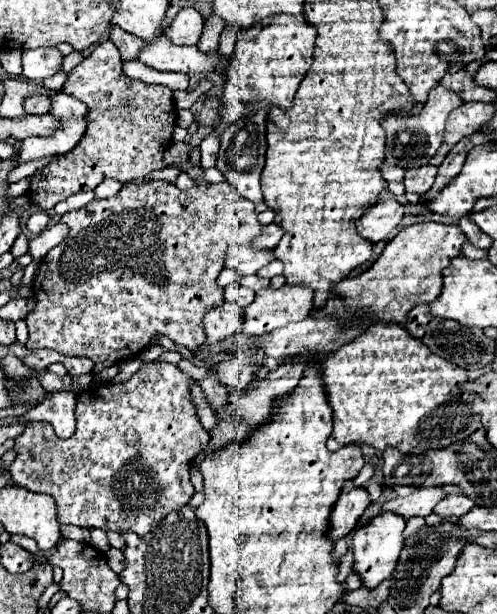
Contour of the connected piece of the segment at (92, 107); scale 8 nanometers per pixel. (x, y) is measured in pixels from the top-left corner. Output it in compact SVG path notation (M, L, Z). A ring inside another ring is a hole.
M107 40L71 70L67 82L63 84L63 92L87 104L87 132L77 148L67 152L61 160L51 162L45 170L33 174L27 194L39 208L51 210L57 202L69 198L71 194L95 190L105 178L129 182L145 178L167 166L163 162L163 152L173 140L171 132L175 128L177 112L173 104L173 90L159 84L131 80L121 66L123 62L119 58L119 50L115 50L115 44Z

